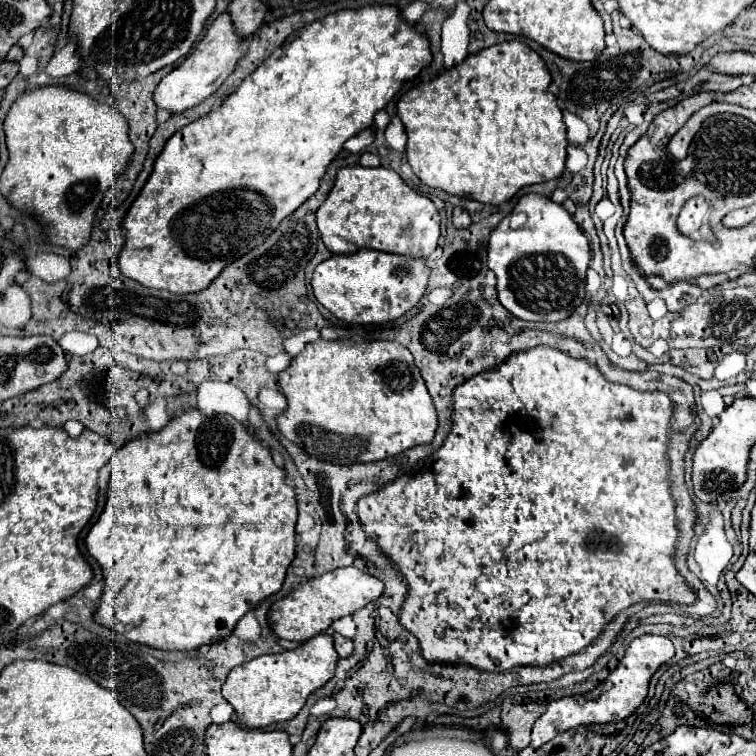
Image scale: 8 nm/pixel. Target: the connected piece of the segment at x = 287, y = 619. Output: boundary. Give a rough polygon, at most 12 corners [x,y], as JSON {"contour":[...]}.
{"contour":[[353,566],[307,580],[269,610],[277,638],[305,642],[381,594]]}

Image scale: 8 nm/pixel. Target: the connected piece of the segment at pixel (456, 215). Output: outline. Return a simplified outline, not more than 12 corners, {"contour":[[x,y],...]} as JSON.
{"contour":[[453,208],[451,222],[457,230],[469,228],[471,218],[463,208]]}

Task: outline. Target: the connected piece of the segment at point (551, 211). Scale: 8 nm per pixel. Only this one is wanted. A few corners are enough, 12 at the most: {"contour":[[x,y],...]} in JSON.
{"contour":[[525,194],[491,232],[499,302],[561,322],[585,300],[591,244]]}

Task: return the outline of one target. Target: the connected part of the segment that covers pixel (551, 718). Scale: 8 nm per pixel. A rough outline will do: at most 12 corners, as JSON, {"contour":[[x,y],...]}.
{"contour":[[665,636],[635,638],[595,690],[549,702],[531,746],[583,724],[625,720],[675,656]]}

